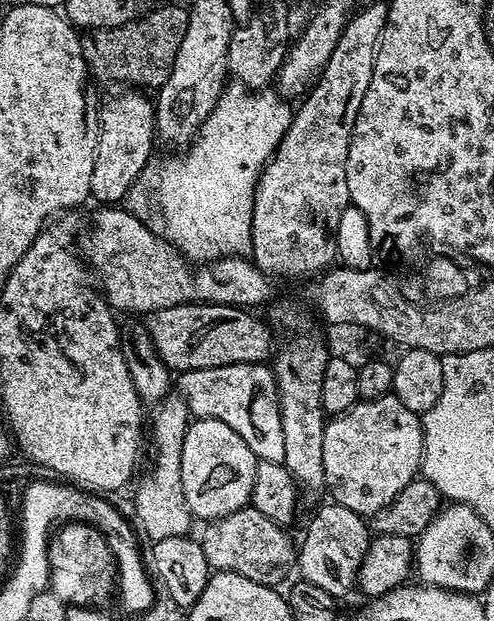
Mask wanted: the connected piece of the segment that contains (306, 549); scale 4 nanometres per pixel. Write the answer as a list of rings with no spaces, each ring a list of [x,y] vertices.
[[[326,502],[317,512],[317,517],[309,524],[309,529],[305,532],[305,537],[299,540],[299,551],[297,553],[296,567],[301,568],[300,579],[311,582],[315,586],[327,590],[327,594],[344,598],[349,591],[354,591],[357,582],[357,572],[361,569],[363,558],[369,549],[371,539],[371,528],[366,517],[355,514],[347,510],[347,506]]]

